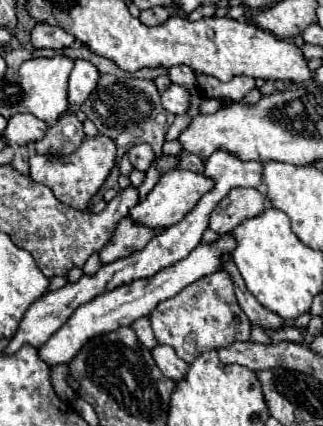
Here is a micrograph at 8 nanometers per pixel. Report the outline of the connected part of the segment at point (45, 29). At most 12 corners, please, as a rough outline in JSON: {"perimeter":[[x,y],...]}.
{"perimeter":[[37,24],[31,32],[35,48],[67,48],[75,36],[59,26]]}

